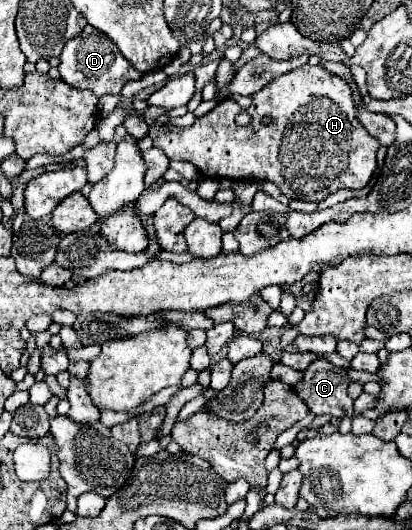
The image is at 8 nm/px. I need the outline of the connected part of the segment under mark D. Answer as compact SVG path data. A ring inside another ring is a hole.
M87 25L75 39L71 39L65 49L61 51L61 63L59 63L59 73L61 79L65 83L69 83L75 89L89 89L93 91L97 97L105 95L105 93L119 93L121 87L127 81L139 81L143 79L143 73L135 71L133 65L121 55L121 51L117 49L117 45L101 31L97 31L95 27Z

